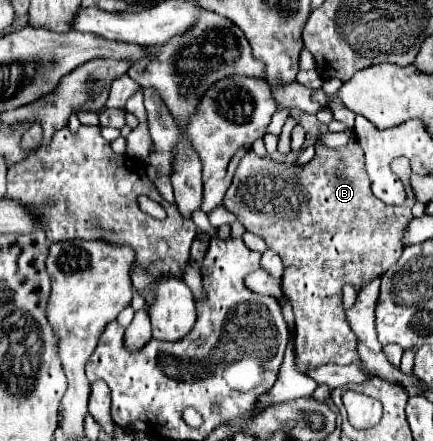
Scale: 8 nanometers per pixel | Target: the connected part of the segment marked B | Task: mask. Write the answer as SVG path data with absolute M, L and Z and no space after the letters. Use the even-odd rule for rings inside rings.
M349 141L345 147L339 149L329 149L327 145L317 143L315 157L303 167L279 163L267 157L261 159L253 151L247 151L243 161L239 161L233 183L223 199L223 205L237 215L245 229L263 237L285 265L281 281L283 293L291 301L295 313L295 363L301 371L321 363L359 365L359 355L355 351L355 333L351 333L341 305L343 285L351 283L359 289L367 281L371 281L371 277L381 277L391 265L395 265L405 247L401 239L413 219L411 209L417 203L417 197L409 183L409 175L403 177L407 201L403 203L403 207L393 207L373 195L363 165L363 151L357 141ZM281 207L299 209L283 217Z

